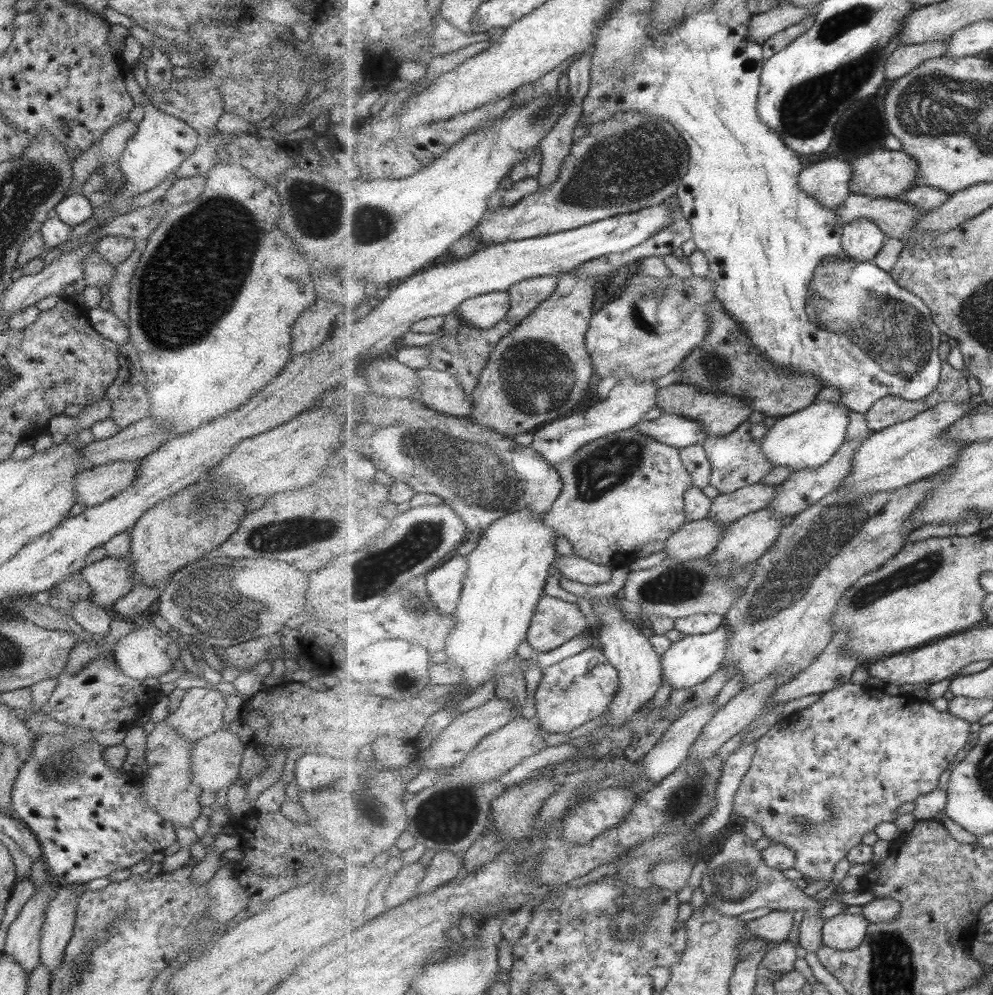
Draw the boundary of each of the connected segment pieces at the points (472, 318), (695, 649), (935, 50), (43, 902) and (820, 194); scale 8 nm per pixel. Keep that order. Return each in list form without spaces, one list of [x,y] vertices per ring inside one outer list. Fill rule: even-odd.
[[[509,291],[483,294],[468,299],[460,308],[464,322],[481,329],[498,326],[512,310],[512,296]]]
[[[724,624],[717,632],[708,635],[688,635],[684,640],[675,642],[663,655],[664,677],[678,690],[692,688],[706,680],[709,681],[723,667],[730,645],[728,639],[730,639],[729,629]]]
[[[932,41],[924,44],[906,44],[892,55],[888,63],[888,79],[897,81],[908,76],[928,60],[948,54],[949,41]]]
[[[46,880],[42,892],[28,900],[22,907],[17,918],[10,924],[6,946],[3,953],[10,956],[16,964],[28,972],[34,970],[40,963],[40,946],[42,944],[42,927],[48,904],[53,898],[56,882]]]
[[[826,160],[804,169],[800,184],[812,196],[822,200],[828,208],[836,211],[848,202],[854,193],[852,182],[856,176],[856,166],[844,160]]]

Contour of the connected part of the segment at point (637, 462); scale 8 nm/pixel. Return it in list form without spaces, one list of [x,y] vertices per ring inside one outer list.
[[[634,427],[614,434],[606,434],[602,438],[592,440],[590,444],[582,446],[574,456],[570,456],[564,462],[555,465],[560,475],[564,479],[563,495],[555,502],[554,508],[546,516],[548,526],[556,528],[560,532],[560,537],[565,537],[574,542],[574,552],[582,558],[587,558],[598,564],[608,564],[614,567],[630,565],[640,558],[648,558],[656,552],[662,552],[668,547],[668,539],[671,539],[676,532],[680,532],[681,528],[689,522],[687,519],[687,494],[695,487],[695,481],[692,474],[688,471],[688,466],[684,464],[682,449],[676,448],[670,444],[664,444],[663,441],[656,440],[654,436],[646,436],[640,432],[640,428]]]

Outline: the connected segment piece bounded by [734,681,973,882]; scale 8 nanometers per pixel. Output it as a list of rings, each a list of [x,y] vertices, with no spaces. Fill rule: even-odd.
[[[851,682],[824,693],[820,700],[816,701],[810,707],[798,710],[779,721],[774,727],[768,728],[768,732],[758,740],[758,749],[756,749],[755,762],[752,769],[736,793],[735,812],[748,821],[758,824],[765,833],[765,836],[772,840],[772,845],[785,845],[790,848],[797,857],[794,868],[802,870],[804,879],[808,882],[818,881],[834,881],[836,876],[836,866],[842,860],[848,859],[854,848],[865,843],[866,835],[875,832],[876,828],[882,822],[896,823],[898,820],[898,808],[906,802],[914,802],[924,794],[934,792],[940,788],[940,778],[952,770],[956,765],[956,756],[960,754],[960,750],[966,748],[970,734],[972,734],[972,721],[964,719],[964,717],[956,716],[955,713],[942,712],[937,709],[929,700],[928,702],[914,702],[917,698],[908,698],[908,694],[902,694],[902,698],[898,698],[898,716],[896,716],[896,695],[890,696],[884,687],[870,686],[864,684],[855,684]]]

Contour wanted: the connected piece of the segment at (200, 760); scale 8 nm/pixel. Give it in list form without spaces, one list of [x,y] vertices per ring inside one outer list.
[[[218,729],[216,732],[198,739],[192,747],[192,784],[196,784],[200,790],[206,792],[218,792],[230,782],[238,781],[240,774],[240,764],[245,749],[244,743],[240,741],[237,734],[229,729]]]

